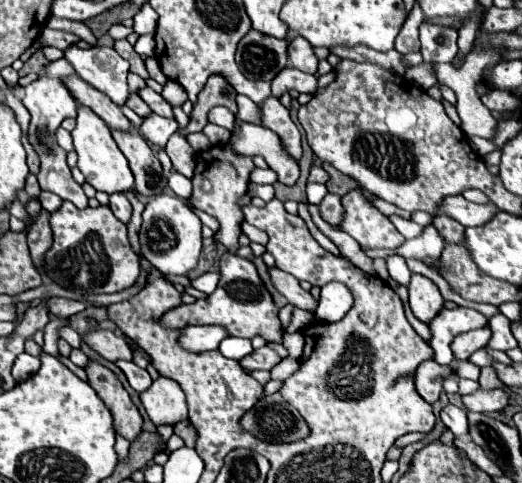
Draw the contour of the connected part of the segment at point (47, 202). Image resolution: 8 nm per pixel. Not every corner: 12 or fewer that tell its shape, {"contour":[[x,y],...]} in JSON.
{"contour":[[43,190],[39,200],[50,213],[58,210],[63,202],[56,194]]}

